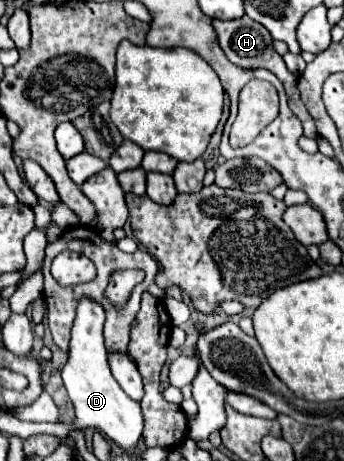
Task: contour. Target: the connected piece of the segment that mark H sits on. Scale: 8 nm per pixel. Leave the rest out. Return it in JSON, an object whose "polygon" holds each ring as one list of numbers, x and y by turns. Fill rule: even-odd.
{"polygon":[[242,16,242,18,238,18,238,20,214,20,214,28,216,28,216,32,218,32,220,48,224,50,224,54,228,56,228,60,232,60,234,64,238,64,238,66,242,66,242,68,250,68,250,70,254,70,254,68,266,68,266,70,270,70,272,74,276,74,276,78,278,78,278,80,284,84,284,88,286,88,288,104,291,110,300,118,300,122,302,122,302,126,304,126,304,136,316,138,318,134,316,134,314,120,312,120,312,116,310,116,305,105,302,104,302,100,300,100,300,92,298,92,297,86,298,76,292,74,292,72,286,68,282,56,274,50,270,32,266,32,266,28,262,28,262,24,250,20,248,16]]}

